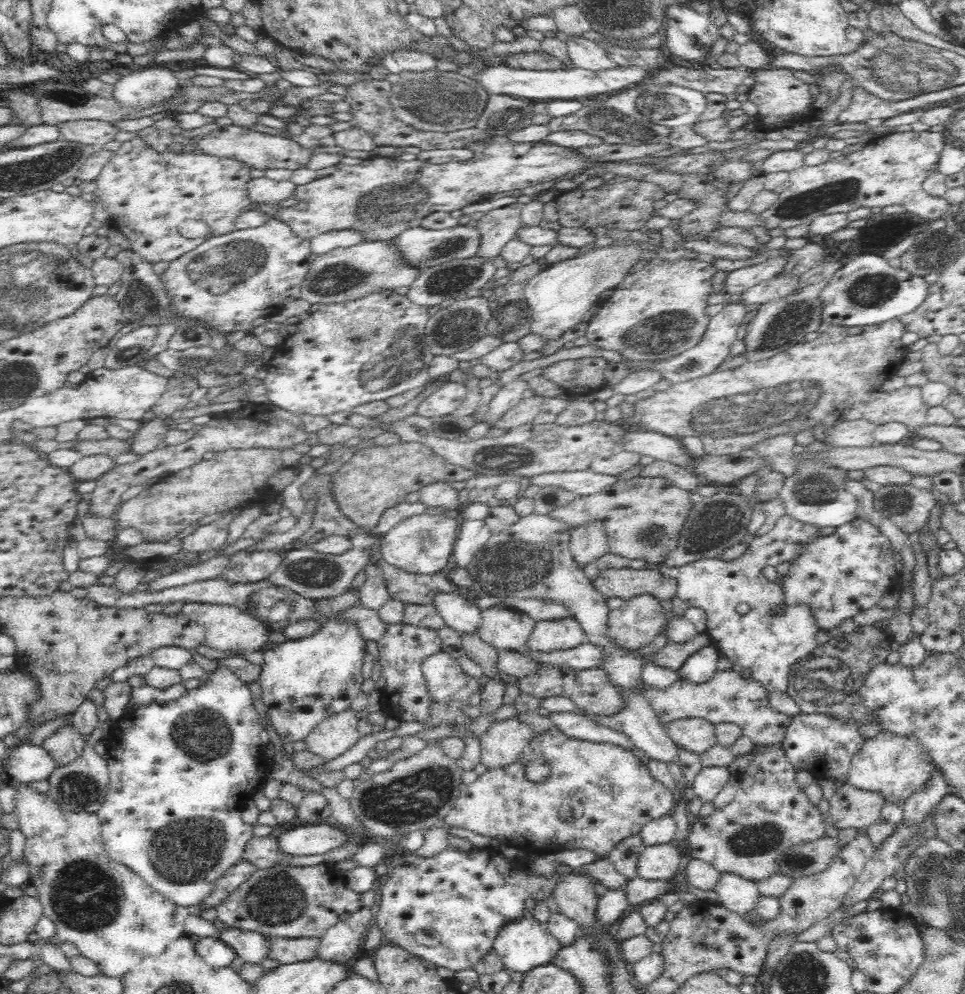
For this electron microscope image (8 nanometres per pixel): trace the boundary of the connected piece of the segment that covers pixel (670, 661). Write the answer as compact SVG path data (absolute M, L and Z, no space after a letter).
M698 633L698 636L695 636L691 641L682 644L668 641L664 648L648 655L648 660L658 666L677 671L690 654L694 654L710 644L712 644L712 640L708 634Z

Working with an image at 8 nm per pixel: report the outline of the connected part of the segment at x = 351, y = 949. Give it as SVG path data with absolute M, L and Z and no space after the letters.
M362 906L348 918L329 928L320 937L316 957L320 960L345 962L352 960L363 944L366 933L374 924L370 907Z

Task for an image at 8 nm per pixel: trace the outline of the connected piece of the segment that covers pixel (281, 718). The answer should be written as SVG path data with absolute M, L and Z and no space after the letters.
M332 619L322 623L314 634L278 643L275 648L263 652L263 662L260 664L260 676L257 677L257 681L263 692L262 701L269 708L267 715L270 723L280 737L287 738L290 743L302 741L324 718L351 708L349 704L358 698L361 693L360 687L365 680L361 673L366 654L364 641L358 627L352 621Z

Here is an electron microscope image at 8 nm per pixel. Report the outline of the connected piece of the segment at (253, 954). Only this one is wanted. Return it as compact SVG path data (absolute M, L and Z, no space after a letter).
M228 927L220 931L217 939L232 947L237 958L242 958L244 962L256 964L270 955L270 940L260 932Z

